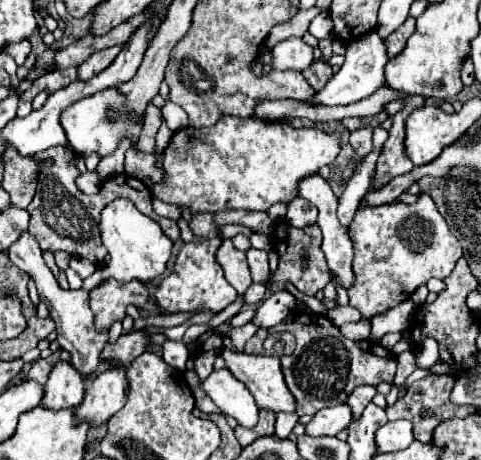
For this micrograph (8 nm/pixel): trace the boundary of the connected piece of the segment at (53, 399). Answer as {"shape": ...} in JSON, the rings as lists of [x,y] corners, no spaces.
{"shape":[[[58,359],[48,377],[46,397],[42,399],[42,405],[48,409],[78,407],[84,399],[84,381],[86,377],[70,361]]]}

